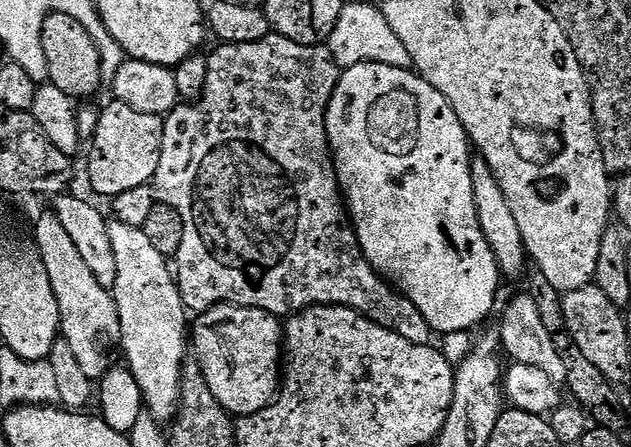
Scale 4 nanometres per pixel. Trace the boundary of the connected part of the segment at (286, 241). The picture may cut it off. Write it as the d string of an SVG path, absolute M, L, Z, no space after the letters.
M269 32L267 37L258 39L258 43L220 43L213 53L207 54L208 74L206 75L206 91L196 101L181 103L164 117L164 134L162 135L162 155L158 159L158 171L147 185L134 191L126 191L126 195L118 195L112 202L115 220L139 229L146 223L146 215L150 215L153 205L169 205L178 211L182 218L182 244L174 258L174 276L179 294L182 295L184 308L193 314L205 313L215 305L241 305L254 307L275 317L287 319L293 313L301 313L312 305L341 305L347 309L358 311L363 317L369 317L374 323L386 327L386 331L394 331L394 335L402 335L402 339L410 339L410 343L431 345L434 338L434 327L426 323L426 315L414 307L414 303L405 293L401 293L394 285L389 285L369 263L352 227L346 202L340 191L340 181L336 177L336 165L332 162L332 151L328 148L328 132L326 131L326 111L330 99L334 95L334 87L340 81L341 68L334 55L330 55L327 44L303 45L294 43L294 39L281 37L279 33Z

